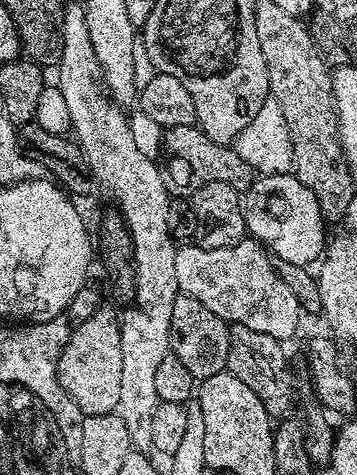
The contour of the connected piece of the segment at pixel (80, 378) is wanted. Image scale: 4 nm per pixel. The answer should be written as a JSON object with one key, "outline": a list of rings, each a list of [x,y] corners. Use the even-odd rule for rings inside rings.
{"outline":[[[101,304],[94,316],[75,323],[56,371],[60,387],[68,393],[70,400],[74,400],[74,404],[78,404],[84,415],[113,413],[122,385],[122,340],[118,310]]]}

